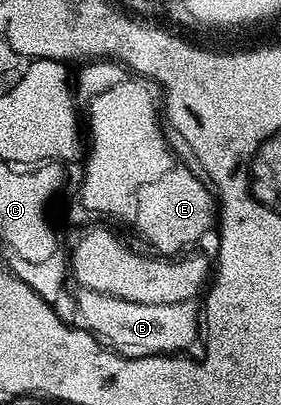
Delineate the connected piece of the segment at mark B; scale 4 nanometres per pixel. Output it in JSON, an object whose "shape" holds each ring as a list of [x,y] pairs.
{"shape":[[[78,286],[75,291],[80,312],[86,321],[86,328],[106,348],[115,349],[122,359],[142,359],[148,355],[180,356],[184,353],[190,359],[198,361],[207,354],[207,339],[203,334],[202,324],[199,322],[199,307],[193,299],[177,301],[175,304],[139,304],[135,301],[124,300],[123,297],[109,296],[107,293],[96,292]]]}

